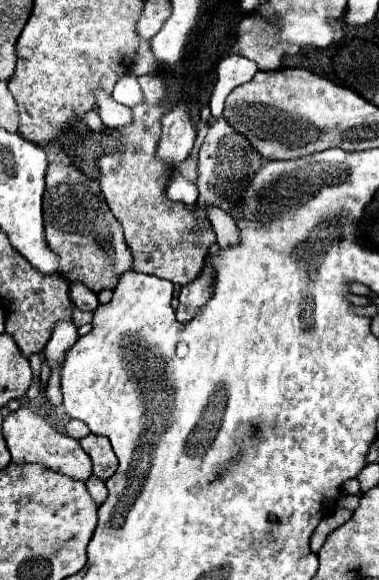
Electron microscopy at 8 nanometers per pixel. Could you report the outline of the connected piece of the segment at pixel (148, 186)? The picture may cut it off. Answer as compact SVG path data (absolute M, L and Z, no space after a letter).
M157 74L139 76L139 84L145 100L143 104L133 108L133 124L119 130L119 134L127 142L127 148L99 160L101 192L113 216L125 230L125 240L133 254L133 270L185 286L201 272L203 258L215 244L215 234L209 224L197 226L193 212L185 210L183 204L169 202L165 198L165 186L173 170L167 164L155 160L161 116L167 112L165 108L161 108L165 88Z

